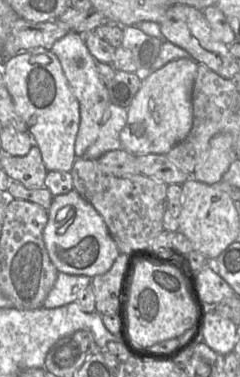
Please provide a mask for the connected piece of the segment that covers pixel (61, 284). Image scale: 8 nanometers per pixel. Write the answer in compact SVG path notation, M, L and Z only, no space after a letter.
M58 272L53 288L43 302L44 308L56 308L76 302L80 292L90 283L92 278L84 275L71 275Z

